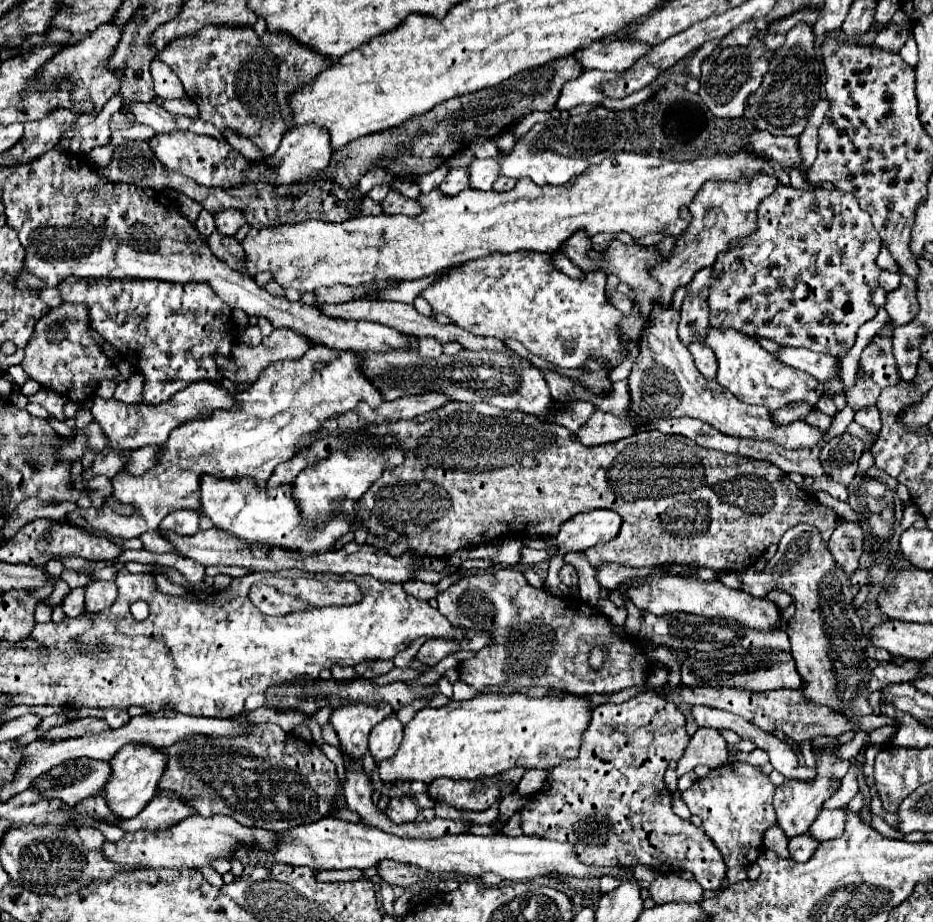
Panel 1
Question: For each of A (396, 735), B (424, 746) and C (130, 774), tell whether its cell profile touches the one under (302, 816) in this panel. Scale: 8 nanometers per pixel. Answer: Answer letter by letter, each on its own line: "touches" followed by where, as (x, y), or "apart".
A: apart
B: apart
C: touches (165, 767)

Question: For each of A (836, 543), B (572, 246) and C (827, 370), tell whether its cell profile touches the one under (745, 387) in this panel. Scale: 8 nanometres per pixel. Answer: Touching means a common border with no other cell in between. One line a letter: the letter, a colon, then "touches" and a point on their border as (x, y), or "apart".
A: apart
B: touches (741, 400)
C: touches (803, 371)

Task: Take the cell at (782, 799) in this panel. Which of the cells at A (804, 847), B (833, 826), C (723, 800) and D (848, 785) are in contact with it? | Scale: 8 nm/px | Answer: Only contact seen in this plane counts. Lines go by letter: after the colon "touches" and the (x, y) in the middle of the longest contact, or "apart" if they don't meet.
A: touches (798, 834)
B: touches (814, 820)
C: touches (773, 806)
D: touches (839, 786)

